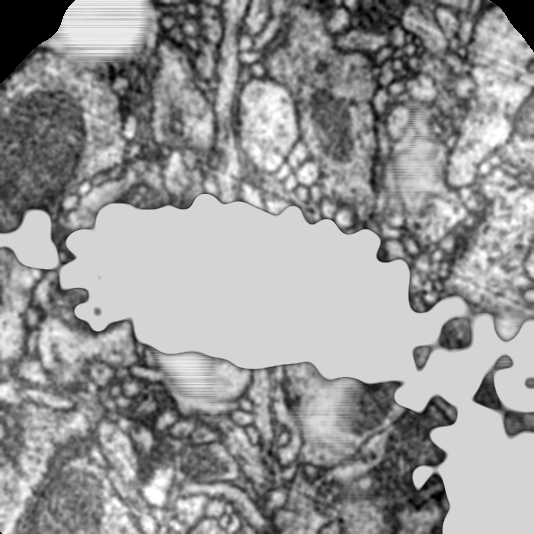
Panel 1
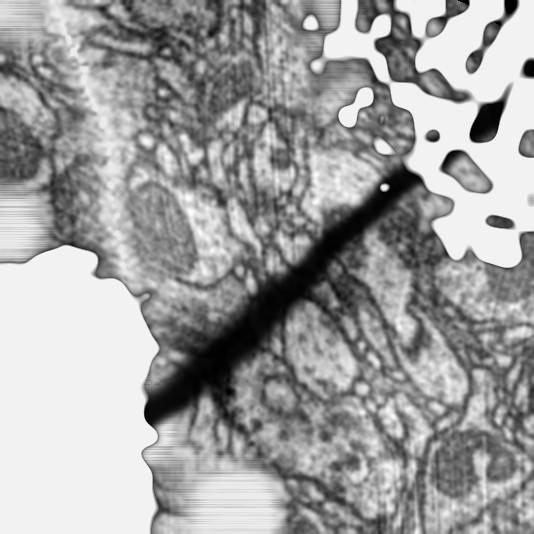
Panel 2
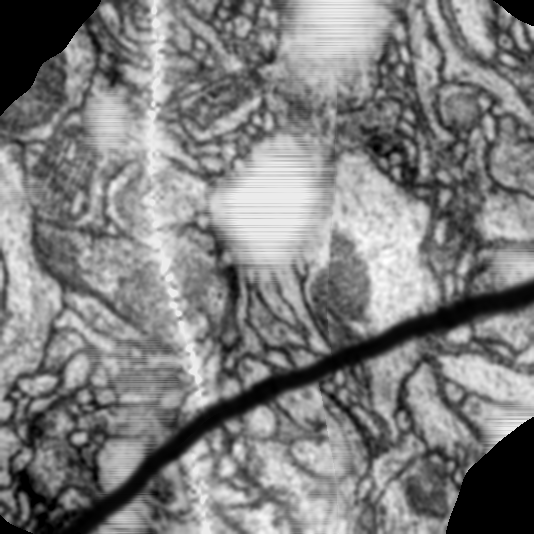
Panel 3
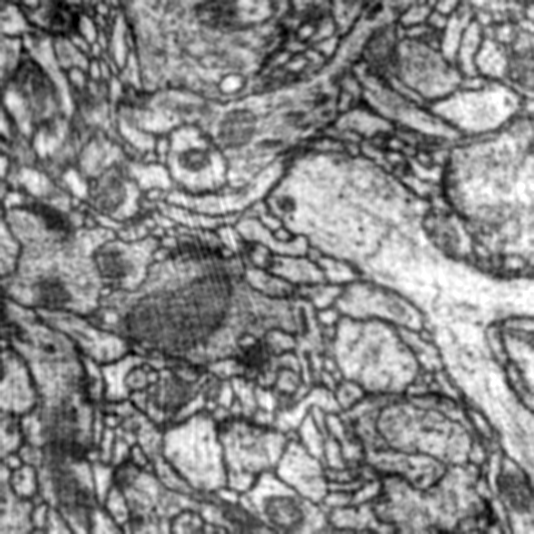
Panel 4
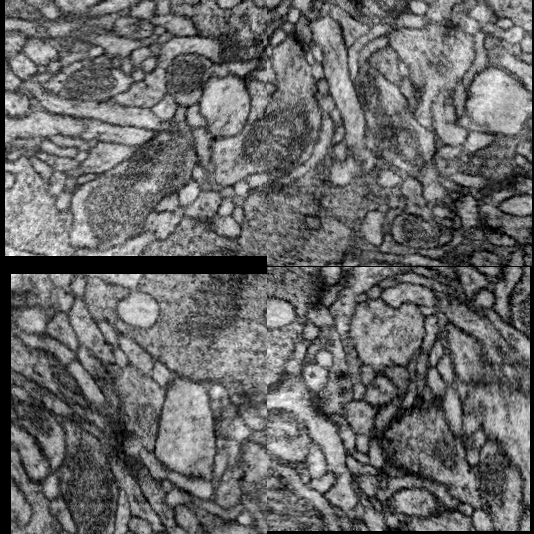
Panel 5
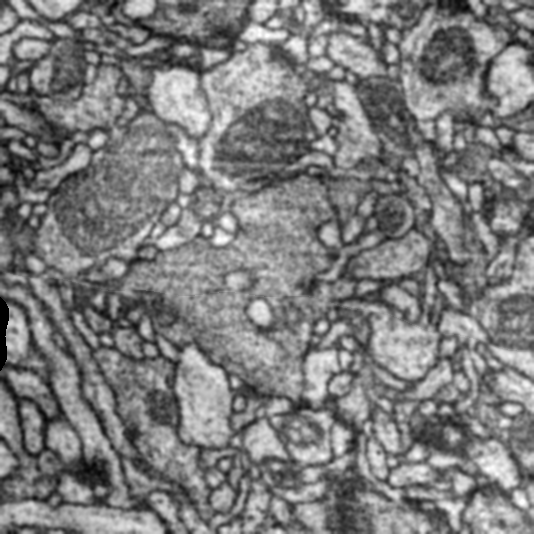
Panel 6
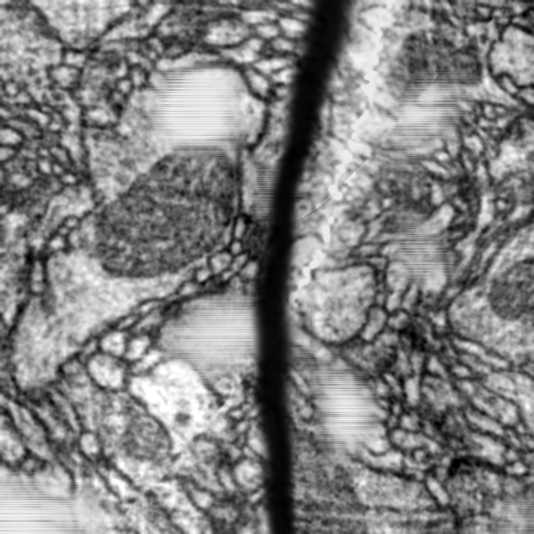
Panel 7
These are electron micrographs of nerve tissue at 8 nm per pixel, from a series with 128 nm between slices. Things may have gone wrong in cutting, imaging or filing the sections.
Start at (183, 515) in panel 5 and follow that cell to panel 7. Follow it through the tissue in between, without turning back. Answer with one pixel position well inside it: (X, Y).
(248, 473)

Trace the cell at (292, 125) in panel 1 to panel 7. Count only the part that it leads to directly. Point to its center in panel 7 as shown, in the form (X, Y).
(337, 300)

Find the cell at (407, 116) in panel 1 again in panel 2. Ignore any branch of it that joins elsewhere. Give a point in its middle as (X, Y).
(202, 429)

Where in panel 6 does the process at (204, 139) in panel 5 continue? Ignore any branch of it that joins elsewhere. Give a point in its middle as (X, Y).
(191, 182)

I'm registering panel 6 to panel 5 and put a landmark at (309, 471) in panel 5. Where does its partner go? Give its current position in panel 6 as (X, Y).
(331, 472)

